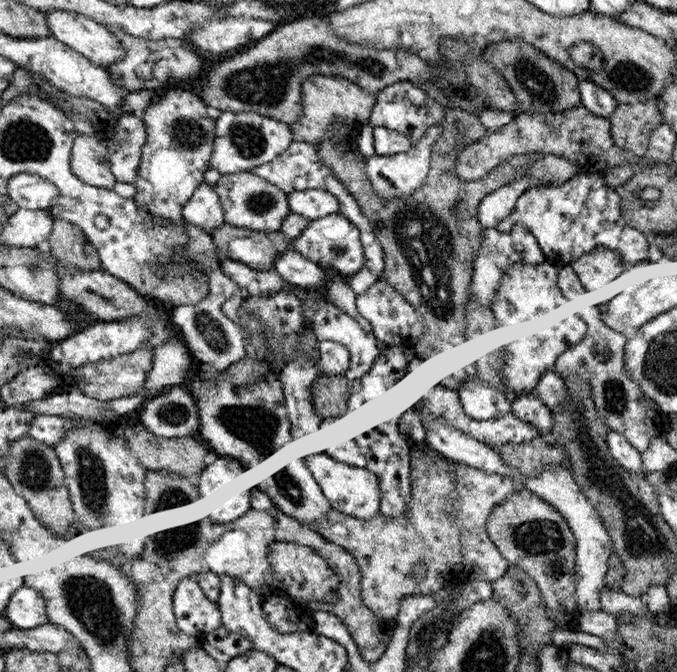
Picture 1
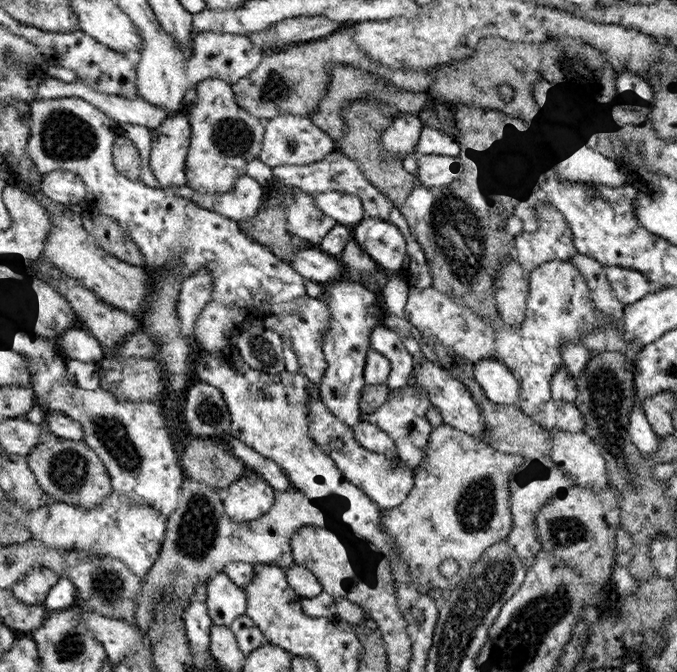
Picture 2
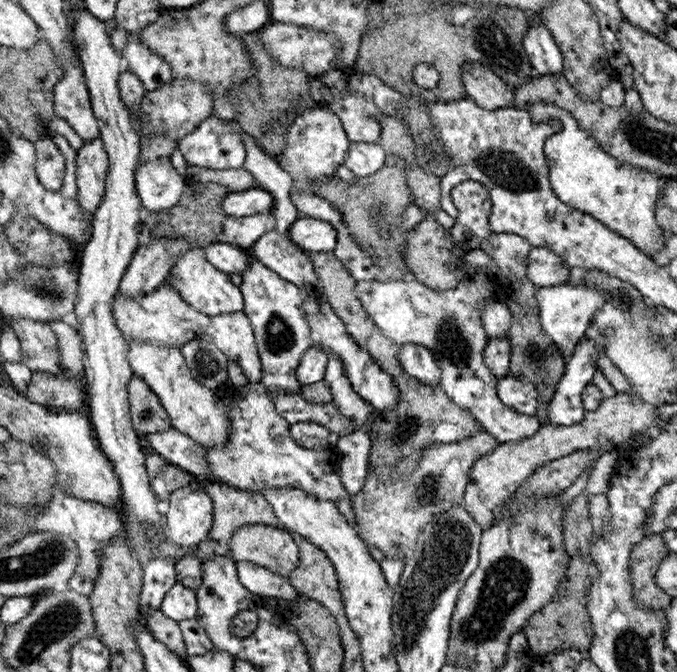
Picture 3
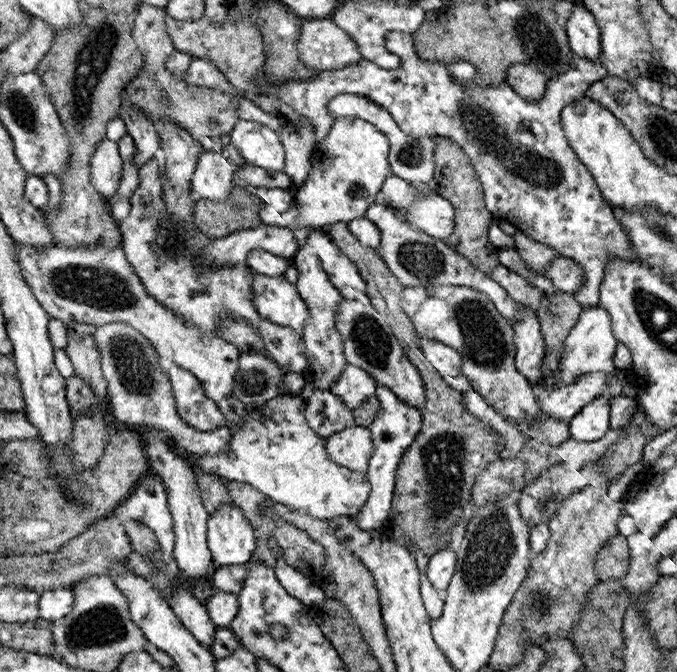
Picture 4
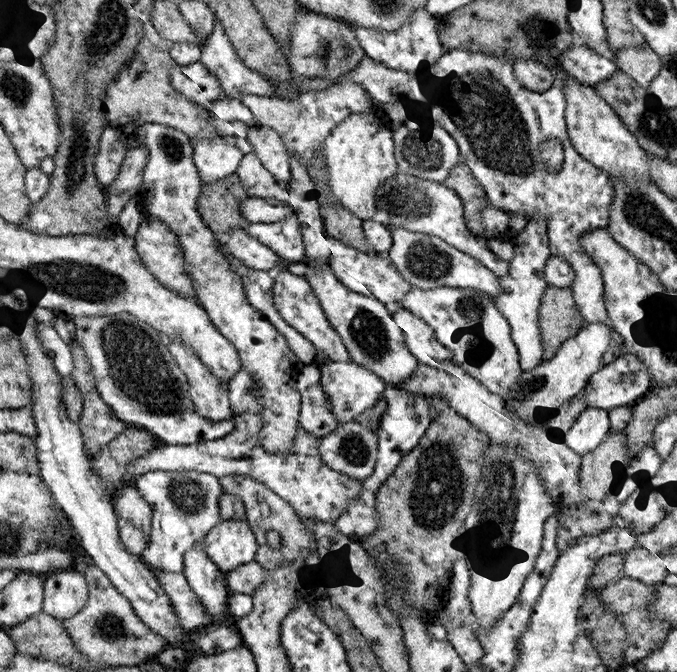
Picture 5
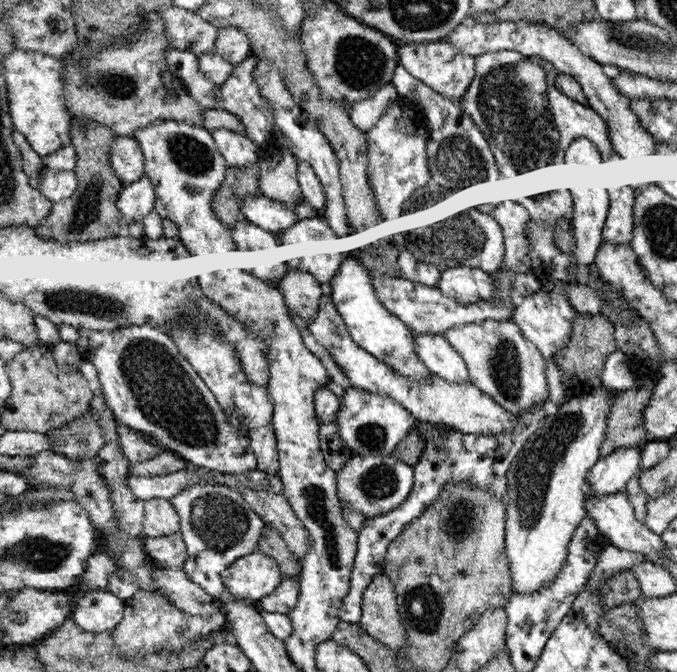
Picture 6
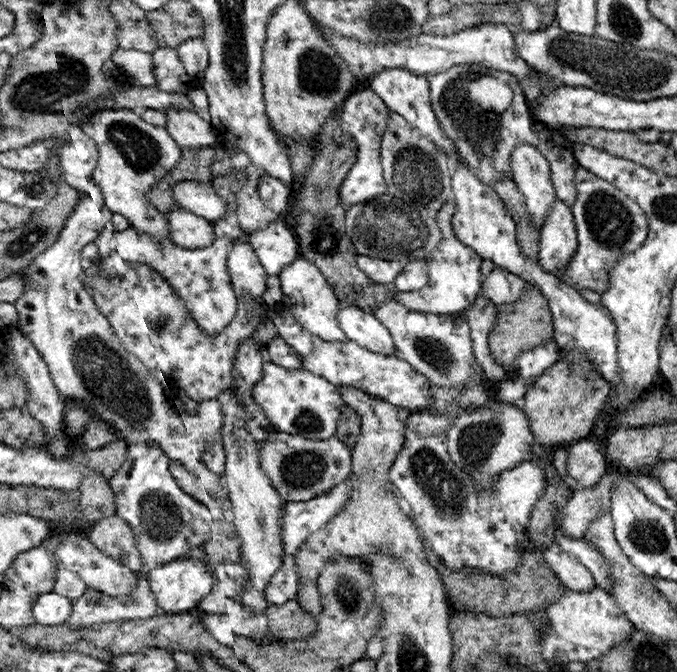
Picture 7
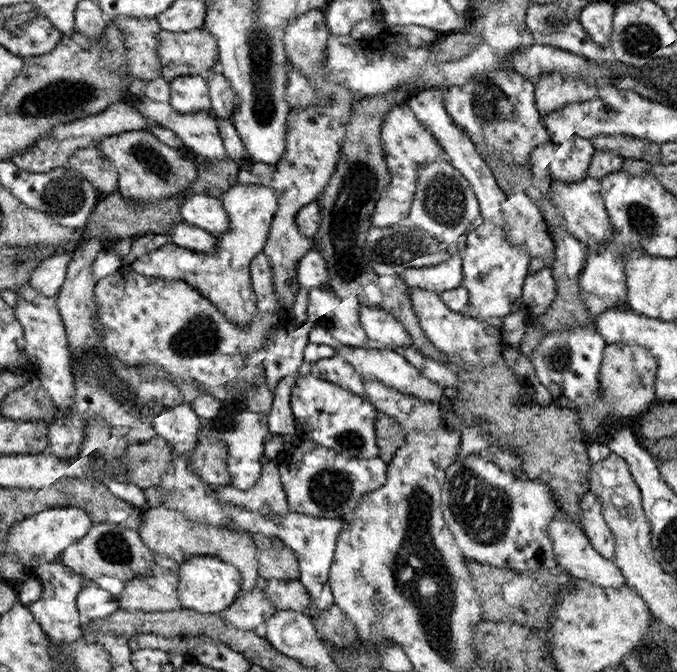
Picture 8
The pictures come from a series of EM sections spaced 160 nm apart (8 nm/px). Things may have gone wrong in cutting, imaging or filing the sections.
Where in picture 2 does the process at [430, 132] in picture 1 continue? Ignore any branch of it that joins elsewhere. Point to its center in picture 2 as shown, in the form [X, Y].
[436, 172]

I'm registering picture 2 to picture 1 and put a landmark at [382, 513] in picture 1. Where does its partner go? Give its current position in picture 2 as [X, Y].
[407, 502]

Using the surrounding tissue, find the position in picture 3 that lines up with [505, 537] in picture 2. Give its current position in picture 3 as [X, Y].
[447, 525]

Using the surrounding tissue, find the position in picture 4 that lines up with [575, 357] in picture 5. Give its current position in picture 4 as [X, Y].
[574, 356]

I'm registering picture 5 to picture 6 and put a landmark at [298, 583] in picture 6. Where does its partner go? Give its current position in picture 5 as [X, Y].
[274, 560]

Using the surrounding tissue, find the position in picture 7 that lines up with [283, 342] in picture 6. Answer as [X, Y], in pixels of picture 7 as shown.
[223, 322]

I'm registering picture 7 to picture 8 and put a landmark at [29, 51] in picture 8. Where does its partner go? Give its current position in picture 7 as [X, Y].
[13, 45]

